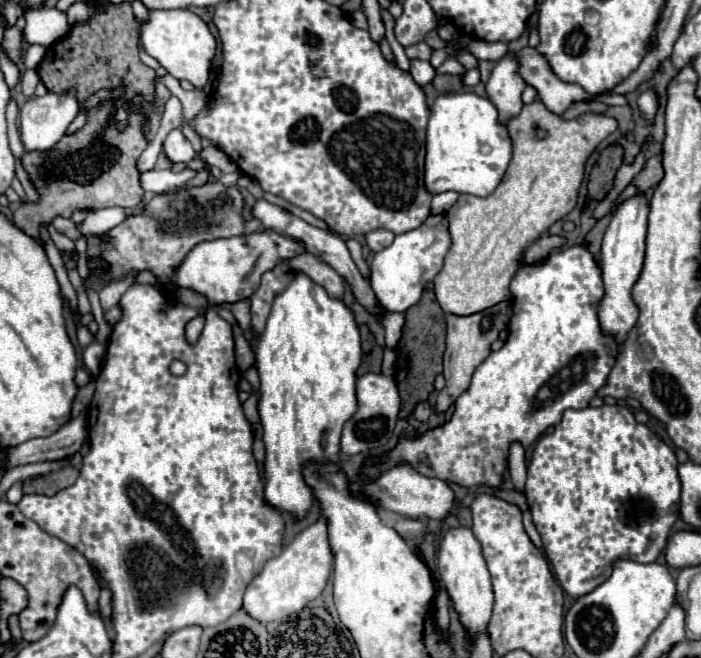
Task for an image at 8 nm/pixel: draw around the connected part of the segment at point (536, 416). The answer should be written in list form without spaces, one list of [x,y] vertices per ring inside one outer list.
[[[584,245],[550,253],[540,263],[524,263],[512,277],[510,293],[512,317],[508,325],[508,339],[500,351],[490,353],[488,359],[474,371],[472,385],[456,399],[452,419],[418,439],[400,439],[384,461],[378,465],[370,463],[362,469],[368,477],[376,477],[382,469],[388,469],[388,465],[394,463],[410,463],[426,477],[438,477],[462,487],[500,487],[512,441],[520,441],[524,447],[530,447],[548,427],[560,421],[566,409],[584,409],[606,383],[618,355],[618,343],[600,327],[598,305],[604,297],[602,271],[594,255]]]

